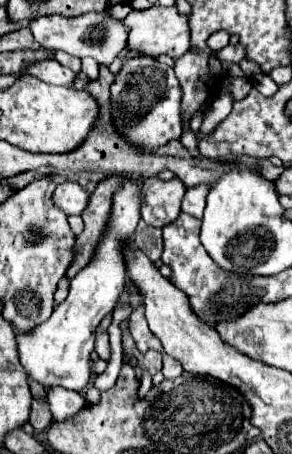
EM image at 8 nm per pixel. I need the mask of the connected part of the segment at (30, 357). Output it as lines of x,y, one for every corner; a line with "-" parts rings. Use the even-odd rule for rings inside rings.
127,179
115,193
115,205
111,209
111,219
107,223
107,233
103,235
99,247
95,249
93,261
81,269
69,285
69,295
63,303
59,303
53,311
53,315
49,317
49,321
37,325
35,329
31,329
31,333
17,333
17,349
19,349
19,359
21,365
27,373
29,379
45,385
45,389
51,389
55,385
65,387
65,389
73,389
73,391
83,391
83,387
89,383
91,379
91,359
89,353
93,351
93,341
95,341
95,329
99,325
99,321
109,315
113,311
113,307
117,305
117,297
123,291
125,285
125,261
123,261
123,253
119,251
135,233
135,227
141,219
139,215
139,193
141,193
141,185
143,179

